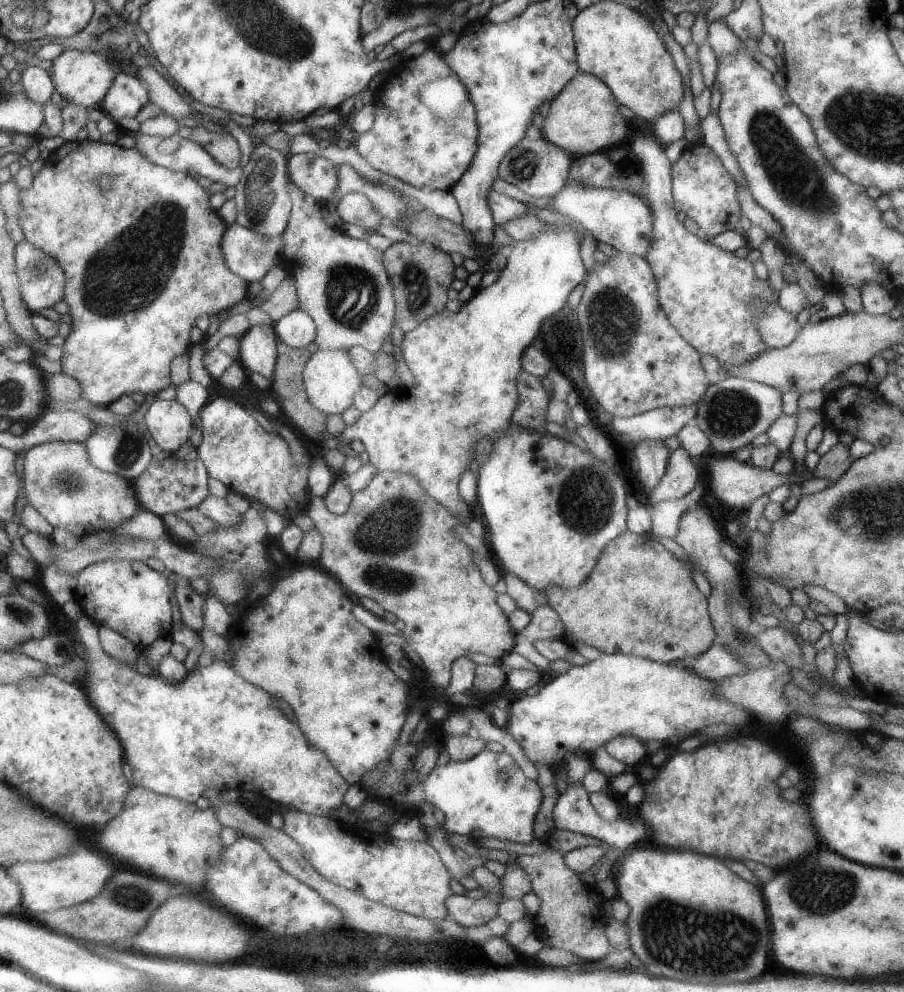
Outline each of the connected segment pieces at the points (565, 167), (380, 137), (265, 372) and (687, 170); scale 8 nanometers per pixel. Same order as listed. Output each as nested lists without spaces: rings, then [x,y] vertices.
[[[521,138],[515,146],[505,152],[505,156],[497,168],[498,178],[515,186],[521,193],[533,198],[553,197],[559,193],[566,184],[569,168],[573,162],[569,153],[547,140],[529,140]]]
[[[428,47],[415,58],[401,60],[385,73],[381,84],[372,91],[373,124],[366,132],[357,133],[353,146],[373,170],[397,178],[419,189],[450,189],[471,166],[476,152],[477,128],[475,108],[465,86],[445,64],[441,52]]]
[[[271,324],[251,326],[239,340],[239,362],[247,372],[271,382],[278,344]]]
[[[701,141],[692,143],[681,152],[681,156],[670,164],[671,195],[673,208],[683,212],[693,220],[698,232],[705,239],[713,238],[726,231],[737,228],[741,219],[741,206],[737,202],[737,186],[733,178],[725,171],[719,158]]]

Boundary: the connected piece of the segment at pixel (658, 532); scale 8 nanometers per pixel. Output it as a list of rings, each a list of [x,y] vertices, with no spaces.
[[[682,497],[677,500],[663,500],[649,505],[652,522],[649,535],[675,538],[679,520],[686,512],[687,502],[689,502],[689,498]]]

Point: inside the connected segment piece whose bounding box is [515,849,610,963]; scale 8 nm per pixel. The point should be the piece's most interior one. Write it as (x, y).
(571, 917)

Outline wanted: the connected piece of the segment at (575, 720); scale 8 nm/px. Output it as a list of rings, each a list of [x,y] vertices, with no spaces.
[[[602,653],[599,658],[585,662],[584,666],[570,666],[549,684],[540,686],[536,696],[523,696],[521,700],[515,700],[507,706],[505,731],[511,734],[531,763],[541,762],[553,772],[557,764],[563,763],[567,754],[579,752],[592,757],[599,748],[605,747],[611,738],[617,736],[631,736],[643,742],[659,740],[678,743],[697,735],[699,730],[711,724],[744,727],[754,717],[743,706],[719,698],[715,694],[717,683],[699,678],[691,670],[674,663],[661,663],[620,653]]]

